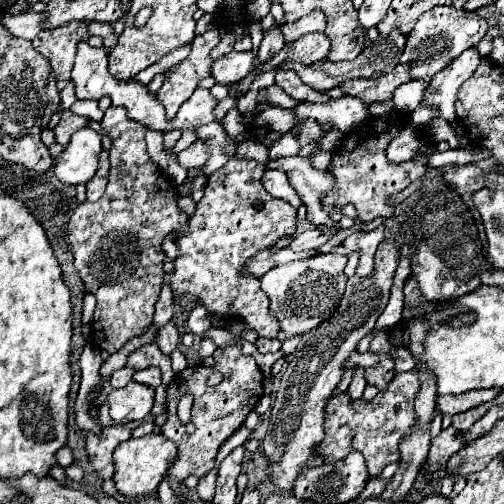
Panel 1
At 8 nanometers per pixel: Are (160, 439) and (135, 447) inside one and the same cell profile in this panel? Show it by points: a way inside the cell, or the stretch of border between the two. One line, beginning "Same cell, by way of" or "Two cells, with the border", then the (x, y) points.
Same cell, by way of (145, 442)

